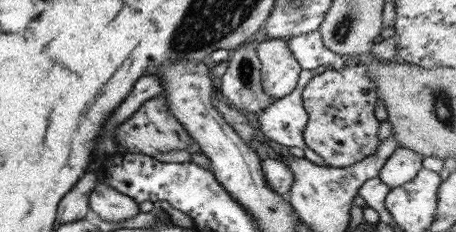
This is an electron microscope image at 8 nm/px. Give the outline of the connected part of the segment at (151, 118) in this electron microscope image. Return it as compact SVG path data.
M162 94L152 97L134 110L134 114L116 127L112 138L122 147L125 147L130 154L142 154L150 158L154 158L158 153L190 149L193 143L193 139L189 137L189 134L172 117Z

